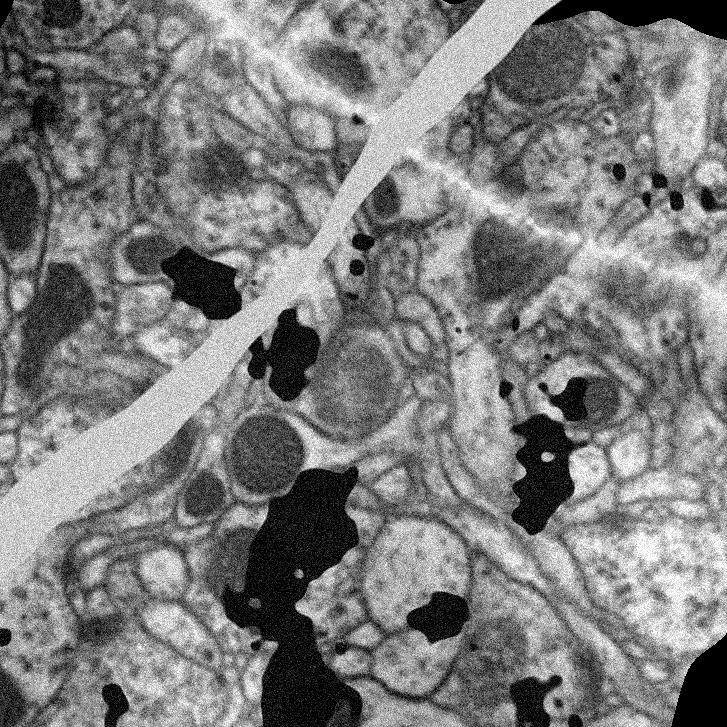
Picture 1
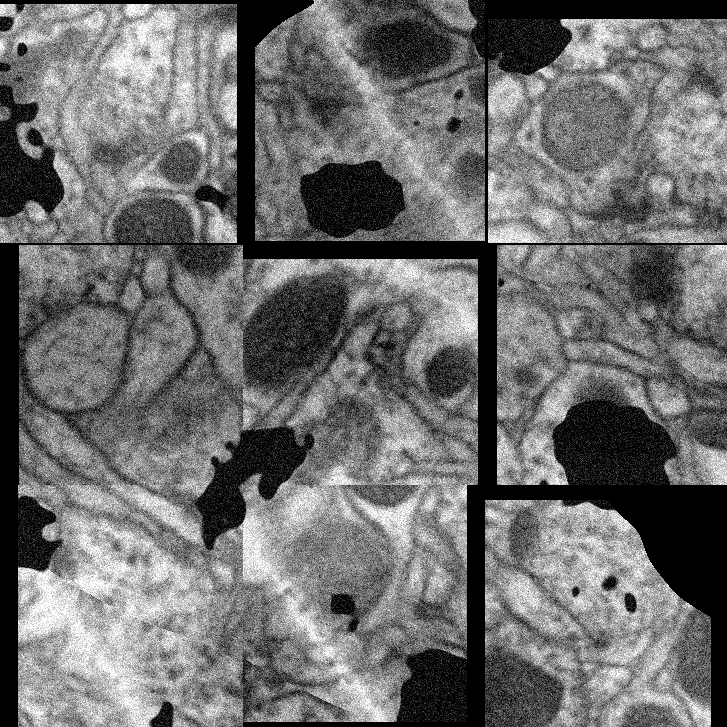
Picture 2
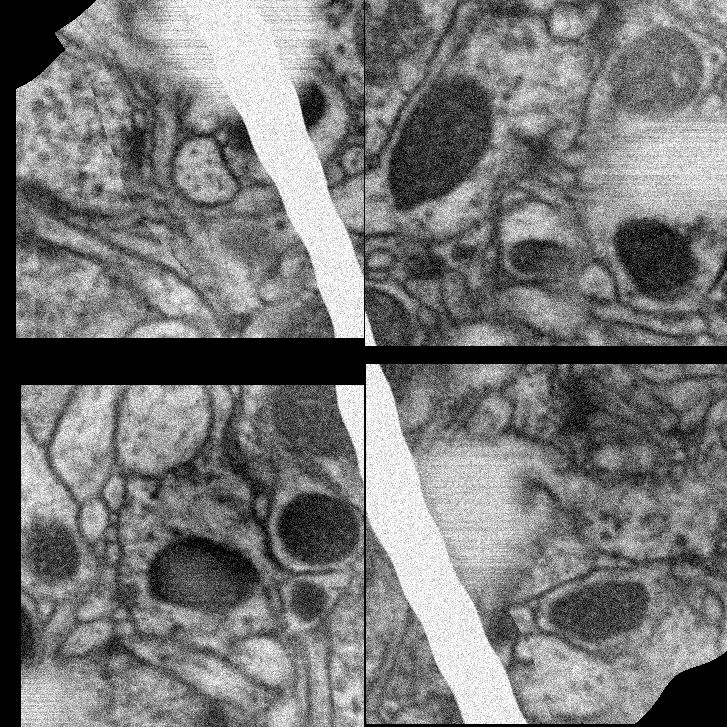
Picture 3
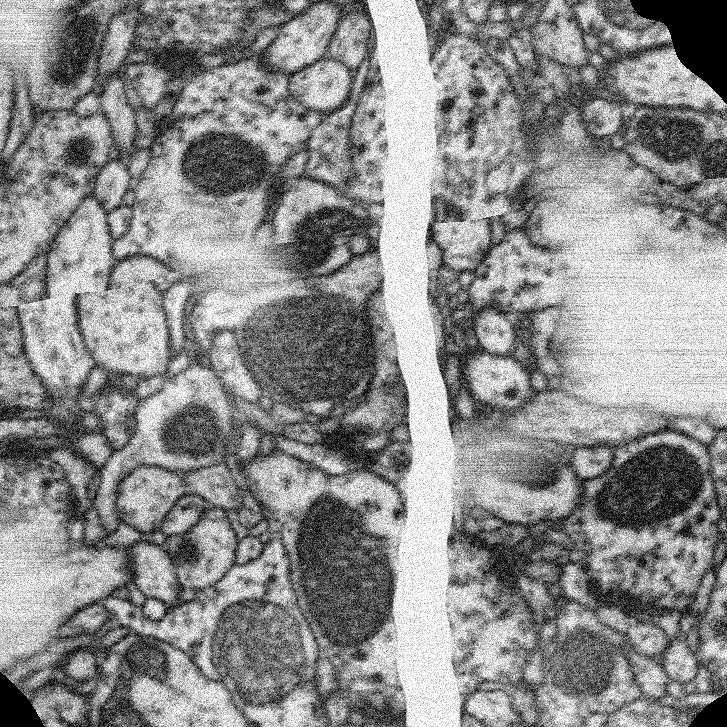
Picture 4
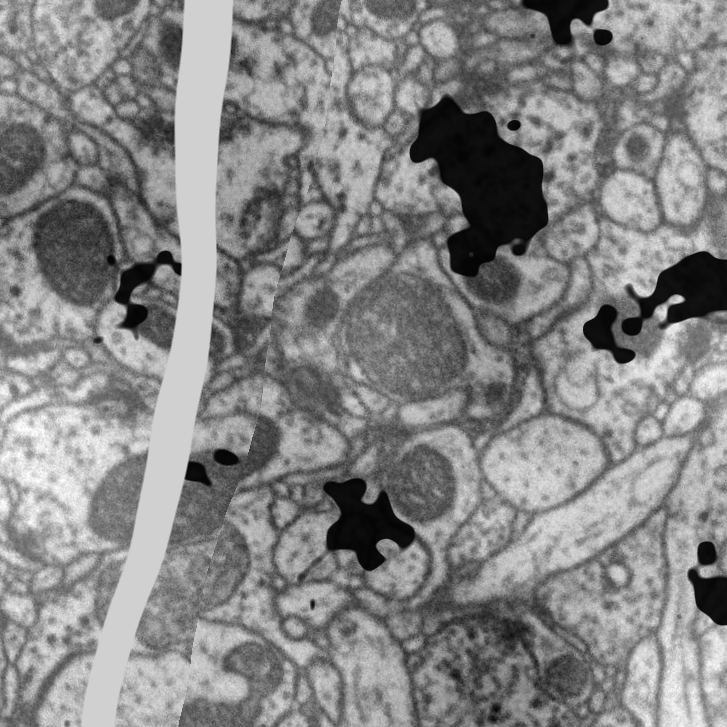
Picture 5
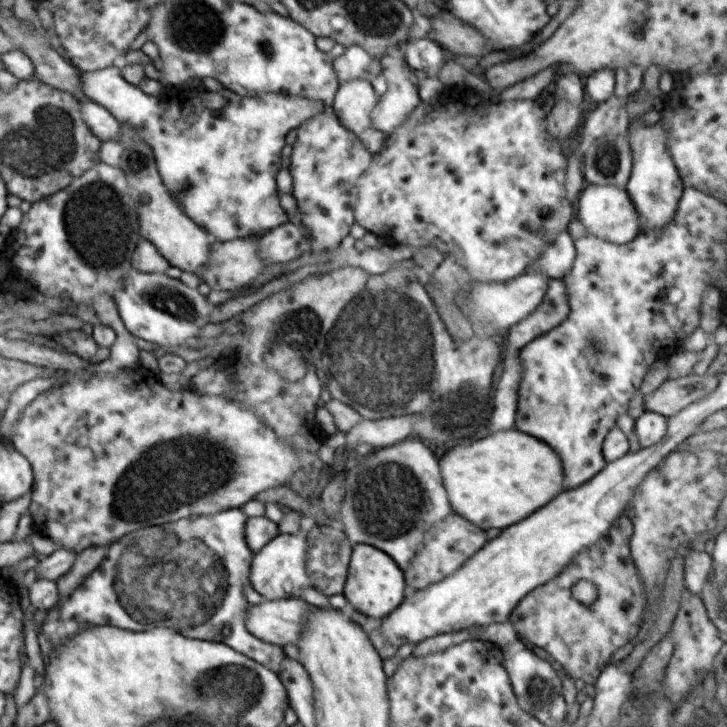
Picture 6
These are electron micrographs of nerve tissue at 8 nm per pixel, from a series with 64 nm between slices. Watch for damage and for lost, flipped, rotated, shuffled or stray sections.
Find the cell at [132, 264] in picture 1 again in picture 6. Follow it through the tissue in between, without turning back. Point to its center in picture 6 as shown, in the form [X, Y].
[354, 106]

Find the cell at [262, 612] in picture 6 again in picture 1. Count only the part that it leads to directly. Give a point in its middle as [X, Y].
[629, 458]

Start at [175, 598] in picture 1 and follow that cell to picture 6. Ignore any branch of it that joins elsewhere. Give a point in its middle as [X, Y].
[608, 212]

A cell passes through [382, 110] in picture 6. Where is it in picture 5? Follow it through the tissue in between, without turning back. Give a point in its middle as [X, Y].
[410, 97]

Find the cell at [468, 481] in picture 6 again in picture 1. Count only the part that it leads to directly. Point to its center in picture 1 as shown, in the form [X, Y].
[417, 574]

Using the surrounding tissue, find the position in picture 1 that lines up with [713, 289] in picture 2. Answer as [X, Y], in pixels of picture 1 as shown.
[249, 228]

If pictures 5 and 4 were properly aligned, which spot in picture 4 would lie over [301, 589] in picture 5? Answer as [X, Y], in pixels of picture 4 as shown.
[179, 583]

